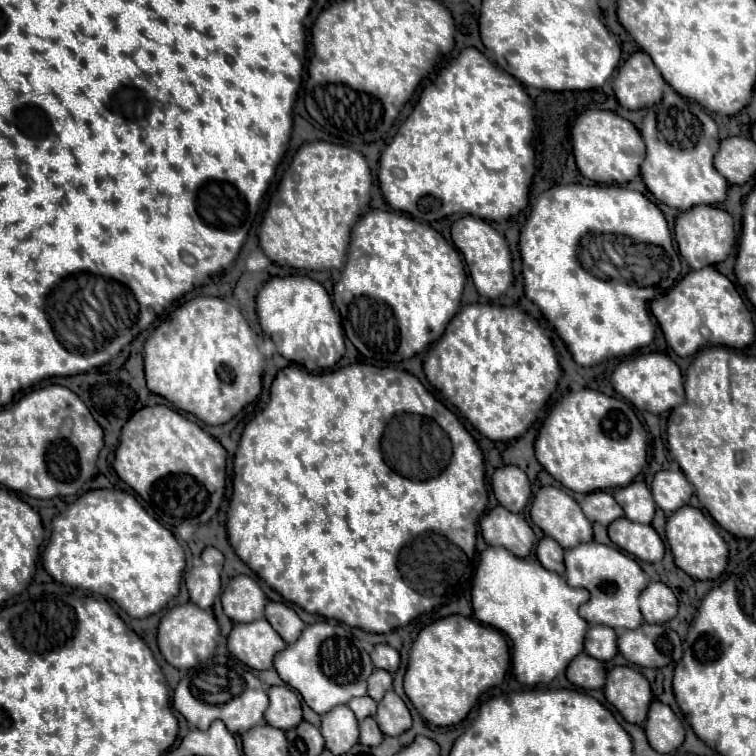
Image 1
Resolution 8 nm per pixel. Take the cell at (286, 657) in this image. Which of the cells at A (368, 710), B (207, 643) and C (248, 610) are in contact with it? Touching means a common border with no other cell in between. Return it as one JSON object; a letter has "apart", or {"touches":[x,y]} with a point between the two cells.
{"A":{"touches":[355,697]},"B":"apart","C":"apart"}

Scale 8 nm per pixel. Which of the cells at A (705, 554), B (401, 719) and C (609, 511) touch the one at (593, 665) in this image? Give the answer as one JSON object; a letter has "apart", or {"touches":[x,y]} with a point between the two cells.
{"A":"apart","B":"apart","C":"apart"}

